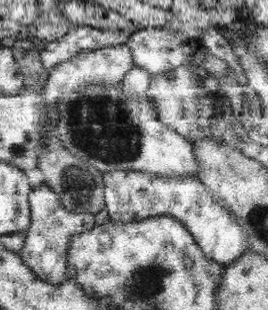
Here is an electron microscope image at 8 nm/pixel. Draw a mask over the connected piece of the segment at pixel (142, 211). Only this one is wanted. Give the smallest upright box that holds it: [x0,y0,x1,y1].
[103,169,251,265]

